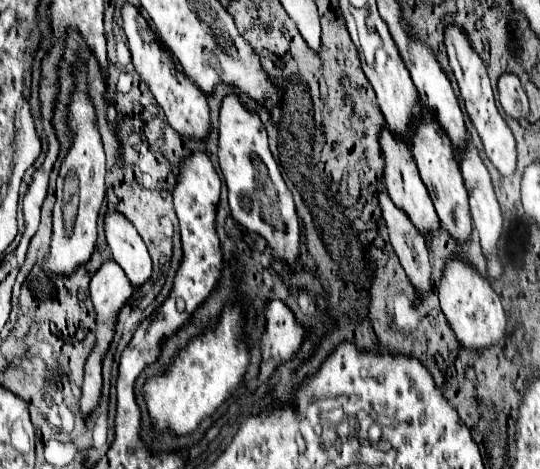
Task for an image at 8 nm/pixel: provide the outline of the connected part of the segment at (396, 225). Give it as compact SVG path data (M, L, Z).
M384 189L376 191L378 207L382 211L382 219L388 227L390 243L400 257L400 263L404 265L412 285L426 295L428 289L434 285L430 283L430 261L428 261L428 251L424 245L424 237L418 233L418 229L410 223L408 215L394 205L394 201L388 197Z

